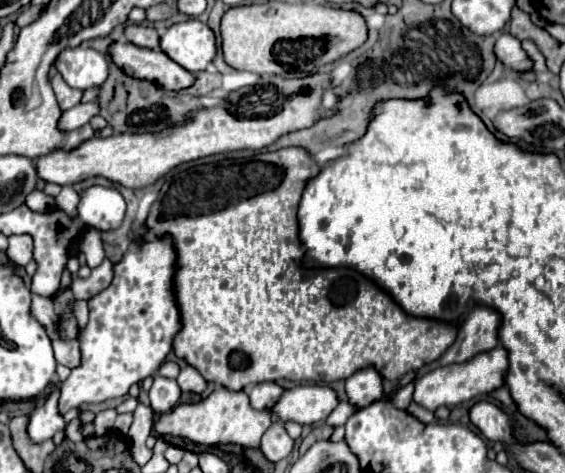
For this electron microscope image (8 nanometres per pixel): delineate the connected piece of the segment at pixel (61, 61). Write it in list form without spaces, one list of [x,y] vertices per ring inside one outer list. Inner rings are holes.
[[[65,48],[55,60],[59,74],[71,88],[87,90],[91,86],[101,86],[107,78],[107,60],[101,52],[93,48]]]

